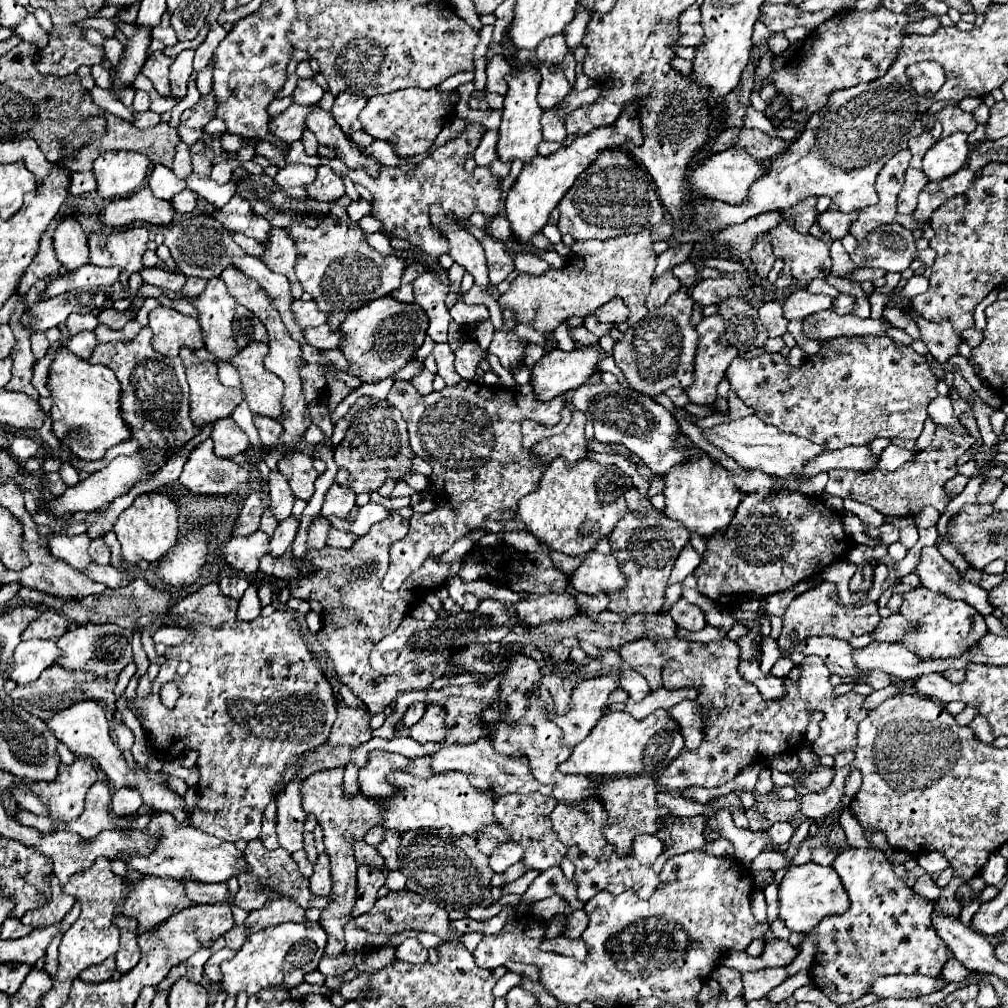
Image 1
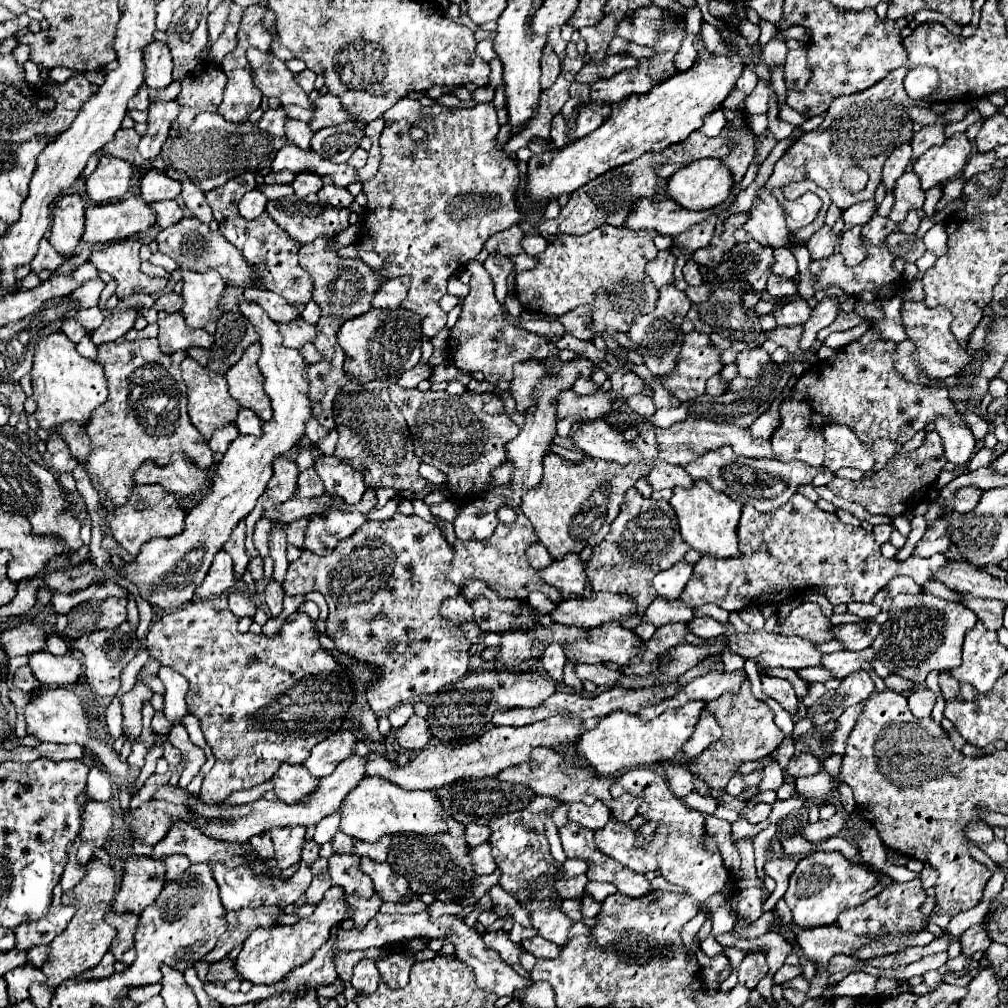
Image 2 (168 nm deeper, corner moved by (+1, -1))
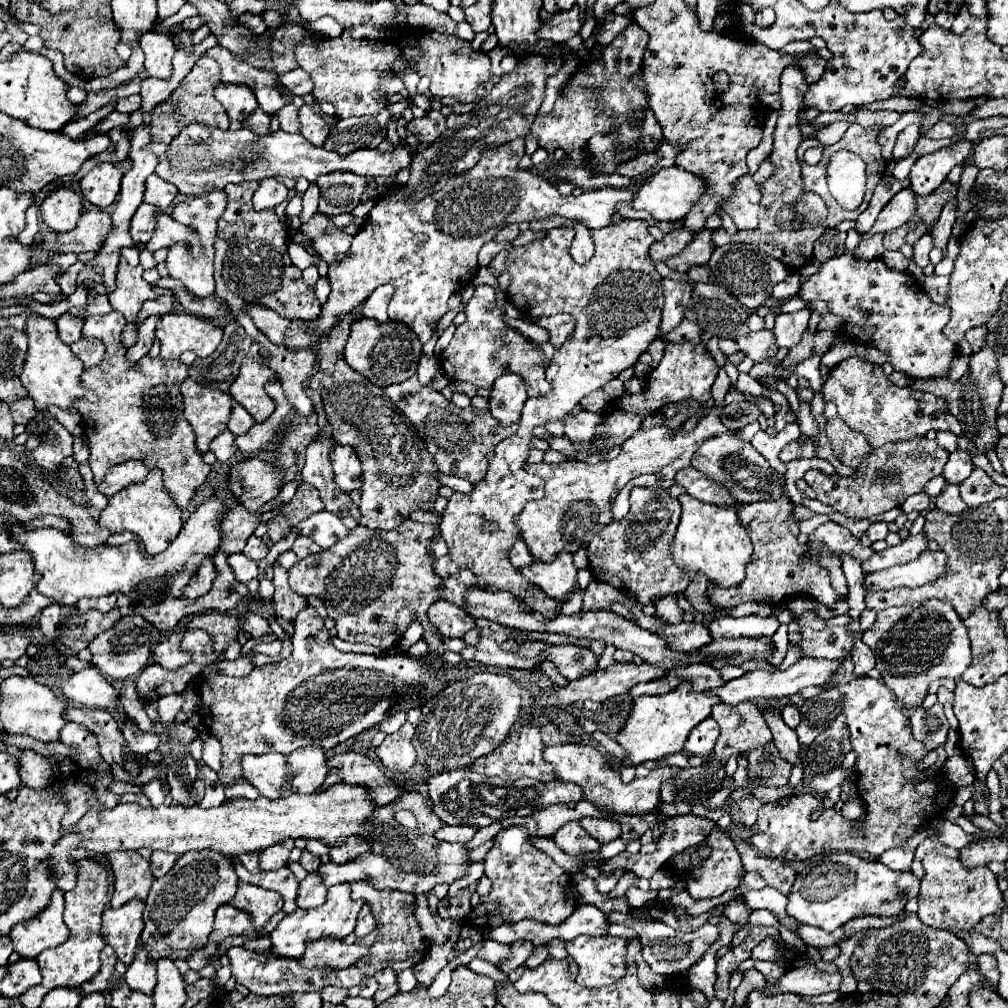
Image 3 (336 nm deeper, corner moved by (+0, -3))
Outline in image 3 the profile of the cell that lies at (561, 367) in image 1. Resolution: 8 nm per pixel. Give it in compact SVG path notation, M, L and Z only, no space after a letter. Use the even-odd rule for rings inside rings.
M503 374L493 382L489 394L491 416L501 426L519 422L525 400L527 400L527 392L525 392L523 378L517 378L517 374Z

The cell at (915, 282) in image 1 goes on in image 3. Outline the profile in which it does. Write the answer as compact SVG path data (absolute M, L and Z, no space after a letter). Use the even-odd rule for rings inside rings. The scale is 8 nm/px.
M923 234L915 244L913 244L913 262L919 268L925 268L929 264L929 252L933 248L931 234Z

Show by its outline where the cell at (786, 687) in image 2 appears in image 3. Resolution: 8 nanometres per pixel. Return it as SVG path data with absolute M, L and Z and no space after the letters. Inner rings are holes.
M787 704L783 710L781 710L781 716L785 720L785 724L789 728L797 728L797 724L801 722L801 714L799 714L799 708L793 706L793 704Z

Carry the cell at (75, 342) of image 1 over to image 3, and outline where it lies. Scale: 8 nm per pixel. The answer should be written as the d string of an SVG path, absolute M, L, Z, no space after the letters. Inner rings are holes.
M169 294L169 296L159 296L155 300L147 300L139 312L139 322L143 322L145 318L149 316L165 316L165 314L171 314L173 312L173 302L175 298Z

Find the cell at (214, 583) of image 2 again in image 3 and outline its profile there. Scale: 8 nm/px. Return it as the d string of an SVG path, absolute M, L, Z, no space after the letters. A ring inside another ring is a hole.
M205 558L197 572L195 572L195 578L191 578L191 582L183 588L183 598L199 598L203 596L209 588L211 588L211 582L215 578L215 566L213 566L213 558Z

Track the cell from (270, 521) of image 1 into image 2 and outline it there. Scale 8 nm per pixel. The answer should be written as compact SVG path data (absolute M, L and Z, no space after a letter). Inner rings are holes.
M260 518L254 528L254 546L260 552L260 556L268 556L268 540L270 540L270 522L266 518Z

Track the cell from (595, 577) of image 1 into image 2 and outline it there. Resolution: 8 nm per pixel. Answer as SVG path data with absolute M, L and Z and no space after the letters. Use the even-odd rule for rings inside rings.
M570 554L562 560L556 560L550 564L550 568L540 570L540 576L546 580L546 584L556 586L564 598L582 596L588 582L586 562L580 558L580 554Z

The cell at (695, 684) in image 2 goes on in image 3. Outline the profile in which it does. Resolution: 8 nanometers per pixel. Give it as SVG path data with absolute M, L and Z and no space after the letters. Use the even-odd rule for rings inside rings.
M801 658L797 660L789 670L755 670L749 672L741 678L729 680L725 686L715 688L715 694L725 702L725 704L739 704L739 702L753 702L753 700L781 700L787 698L791 694L797 694L801 688L807 686L819 686L825 684L827 678L831 676L831 670L835 670L835 666L839 666L839 660L817 660L817 658Z

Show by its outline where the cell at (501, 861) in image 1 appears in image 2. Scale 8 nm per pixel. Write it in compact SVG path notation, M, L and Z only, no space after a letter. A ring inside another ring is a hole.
M480 844L478 848L472 850L472 860L474 860L474 872L478 874L492 874L498 866L492 858L492 850L490 850L490 844Z

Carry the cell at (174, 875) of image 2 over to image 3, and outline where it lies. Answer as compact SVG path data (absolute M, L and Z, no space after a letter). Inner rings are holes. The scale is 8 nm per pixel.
M151 852L149 864L151 864L151 874L155 878L161 878L163 874L167 874L171 870L171 866L175 864L175 854L159 854L159 852Z

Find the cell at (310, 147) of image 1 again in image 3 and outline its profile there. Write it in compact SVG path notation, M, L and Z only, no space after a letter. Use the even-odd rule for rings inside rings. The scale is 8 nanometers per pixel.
M287 104L281 110L277 110L275 118L279 120L283 132L297 132L297 126L299 126L299 122L297 122L297 108L293 104Z

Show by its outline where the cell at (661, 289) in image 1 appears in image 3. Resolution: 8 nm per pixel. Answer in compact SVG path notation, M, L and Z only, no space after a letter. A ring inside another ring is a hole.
M677 220L677 222L673 222L673 224L675 224L675 230L673 230L673 232L665 234L663 240L651 244L649 256L651 256L653 260L665 262L665 258L671 258L671 256L679 254L679 252L691 242L693 232L683 226L683 220Z

